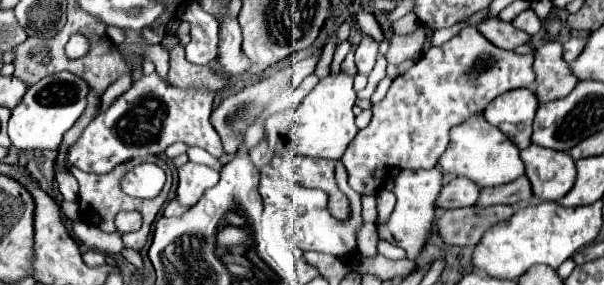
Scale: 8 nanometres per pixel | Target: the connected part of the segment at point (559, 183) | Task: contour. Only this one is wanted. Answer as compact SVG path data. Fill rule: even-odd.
M531 144L527 150L521 150L521 158L533 194L541 200L559 200L573 188L577 170L571 154Z

